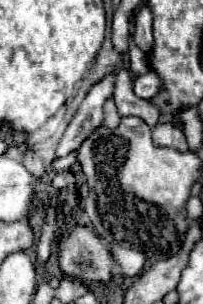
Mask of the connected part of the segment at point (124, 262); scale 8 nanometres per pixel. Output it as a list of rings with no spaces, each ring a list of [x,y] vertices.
[[[118,245],[112,247],[112,253],[114,253],[114,259],[116,259],[118,267],[122,269],[122,273],[130,275],[130,277],[136,277],[144,269],[144,265],[148,261],[148,257],[144,253],[124,249],[124,247],[118,247]]]

